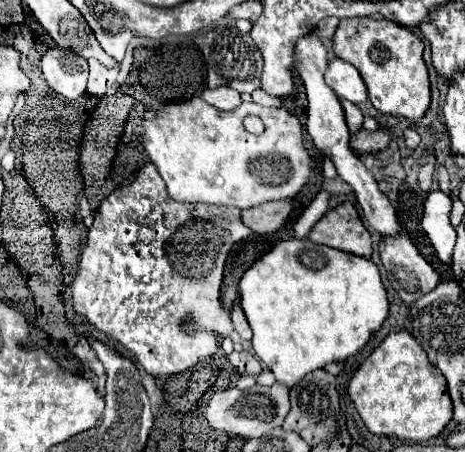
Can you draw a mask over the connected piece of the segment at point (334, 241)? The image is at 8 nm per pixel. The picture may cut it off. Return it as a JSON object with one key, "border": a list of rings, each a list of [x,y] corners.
{"border":[[[344,202],[328,210],[312,228],[308,236],[314,244],[324,244],[356,256],[368,258],[372,254],[370,232],[364,228],[358,210],[352,202]]]}

